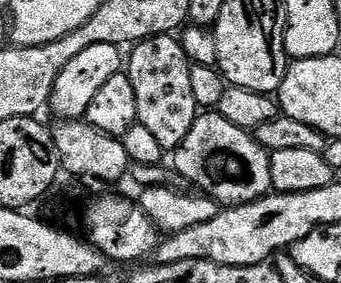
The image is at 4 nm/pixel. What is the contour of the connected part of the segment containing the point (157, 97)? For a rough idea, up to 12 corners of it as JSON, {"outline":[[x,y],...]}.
{"outline":[[171,34],[137,42],[138,122],[176,150],[200,113]]}

